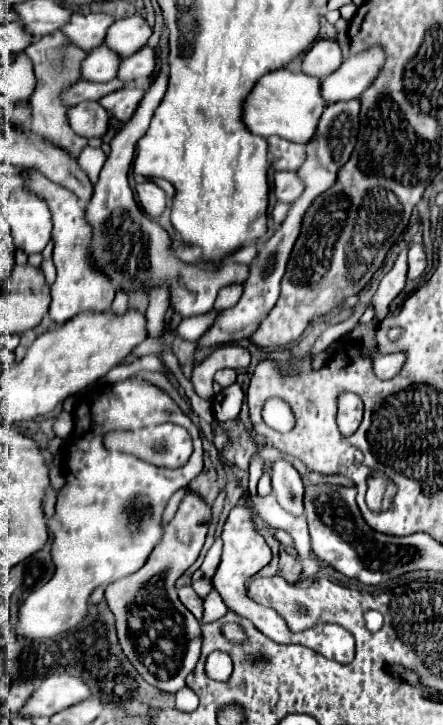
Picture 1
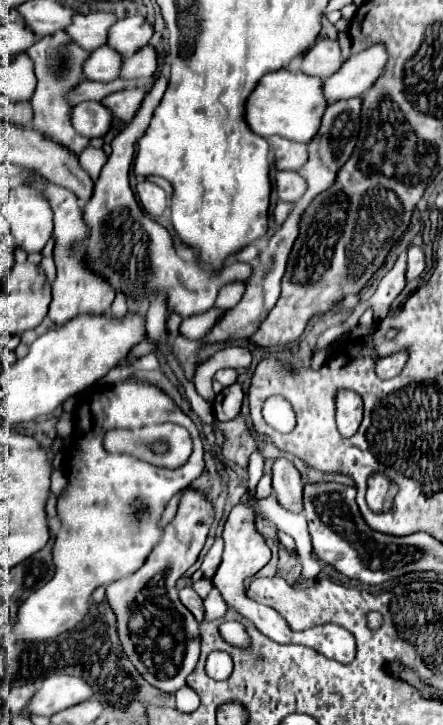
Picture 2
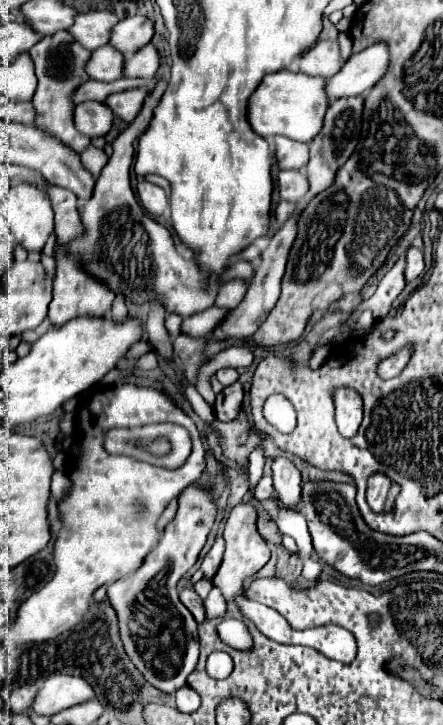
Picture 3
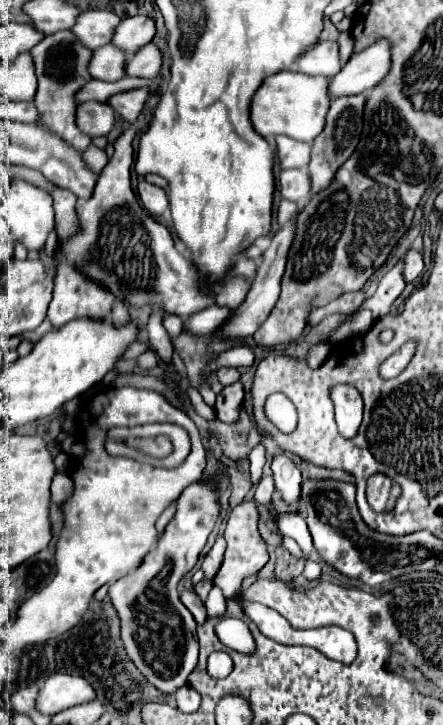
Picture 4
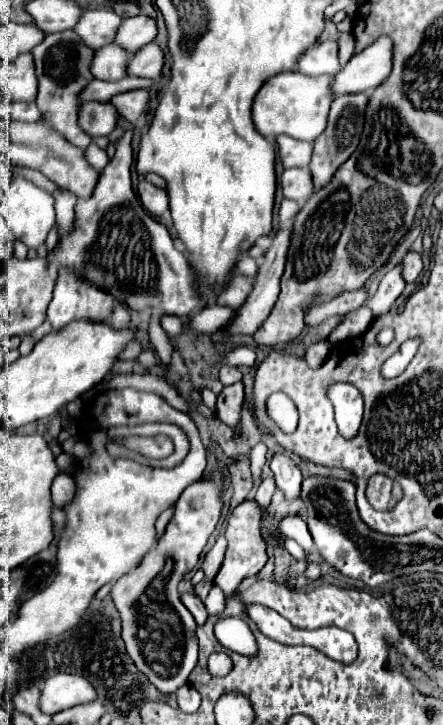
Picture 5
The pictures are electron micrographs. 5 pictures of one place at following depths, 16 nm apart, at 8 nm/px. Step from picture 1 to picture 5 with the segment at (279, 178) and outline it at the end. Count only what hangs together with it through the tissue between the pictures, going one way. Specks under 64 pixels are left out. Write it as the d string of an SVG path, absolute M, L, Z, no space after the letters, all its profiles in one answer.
M308 168L284 170L280 176L280 184L282 184L282 196L288 200L304 202L312 192L312 178Z

